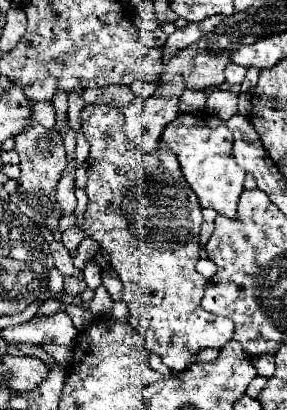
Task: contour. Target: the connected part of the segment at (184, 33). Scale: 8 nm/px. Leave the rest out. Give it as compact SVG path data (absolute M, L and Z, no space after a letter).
M208 17L208 21L200 21L200 23L196 23L196 25L188 23L186 27L174 31L172 35L168 35L168 39L166 39L162 51L164 51L164 53L176 53L176 51L186 49L190 43L198 41L198 39L204 37L208 31L212 31L216 25L220 25L222 19L224 19L224 17Z

